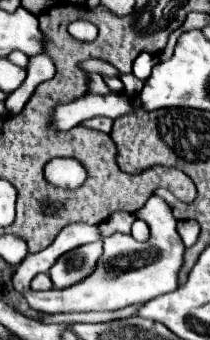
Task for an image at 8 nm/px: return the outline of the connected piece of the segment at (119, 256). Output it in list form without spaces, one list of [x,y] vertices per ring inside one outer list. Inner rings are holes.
[[[152,196],[138,212],[148,228],[150,228],[150,240],[146,240],[140,246],[134,246],[130,250],[114,250],[108,248],[108,238],[104,240],[104,252],[98,258],[94,272],[80,280],[74,286],[68,288],[52,288],[46,292],[34,292],[26,290],[24,298],[28,300],[30,308],[44,312],[44,314],[58,314],[58,312],[90,312],[90,310],[120,310],[136,302],[148,302],[160,294],[172,292],[178,288],[178,270],[182,266],[182,254],[184,244],[176,232],[176,224],[172,218],[172,212],[164,200],[158,196]]]

